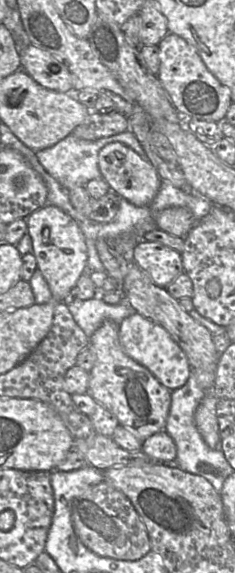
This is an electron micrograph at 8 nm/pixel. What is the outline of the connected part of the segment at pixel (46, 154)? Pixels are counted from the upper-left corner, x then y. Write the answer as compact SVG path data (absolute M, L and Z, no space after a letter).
M131 130L103 137L97 140L84 140L69 134L55 145L36 152L36 156L44 169L55 178L66 190L76 186L85 186L89 181L102 177L98 167L98 155L100 150L107 144L120 142L134 150L143 160L149 160L146 153Z

